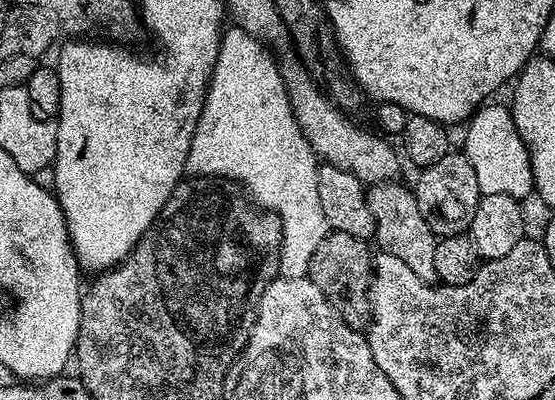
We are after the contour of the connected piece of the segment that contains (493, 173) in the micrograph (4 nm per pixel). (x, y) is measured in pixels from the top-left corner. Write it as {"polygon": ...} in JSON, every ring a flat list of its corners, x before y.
{"polygon":[[505,103,492,105,483,105,469,121,462,152,474,168,481,195,508,194,514,199,524,200,534,189,527,147,516,130,509,107]]}

